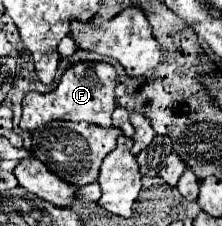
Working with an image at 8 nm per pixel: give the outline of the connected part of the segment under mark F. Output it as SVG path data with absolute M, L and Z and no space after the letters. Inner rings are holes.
M74 62L70 64L56 90L48 94L40 92L28 92L22 102L22 118L20 128L24 130L36 130L50 120L72 120L72 122L90 122L98 126L112 126L112 112L116 108L114 88L116 88L116 70L108 62Z

